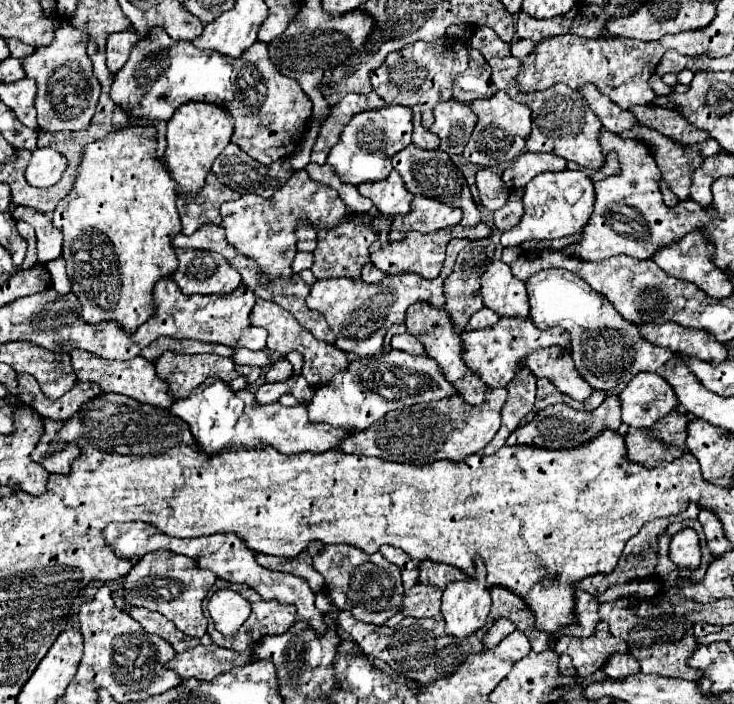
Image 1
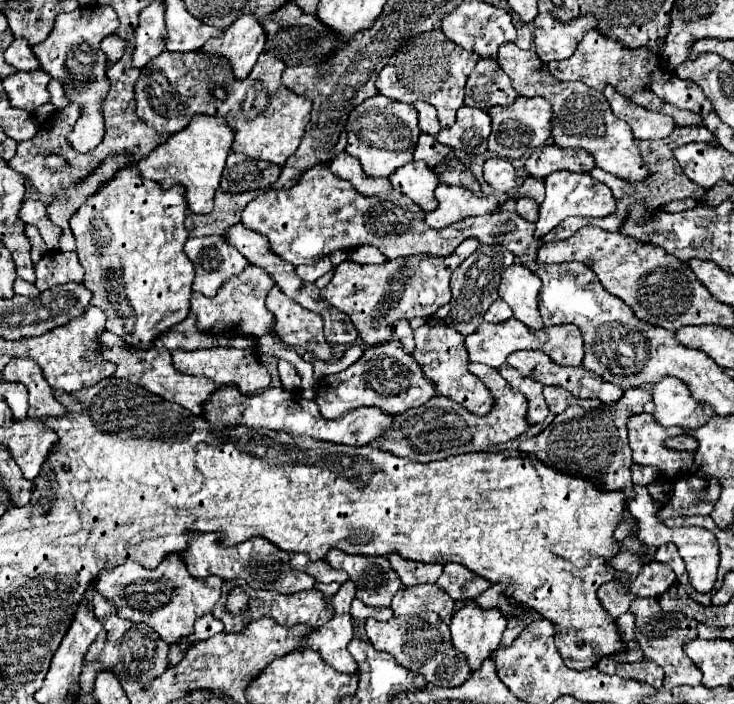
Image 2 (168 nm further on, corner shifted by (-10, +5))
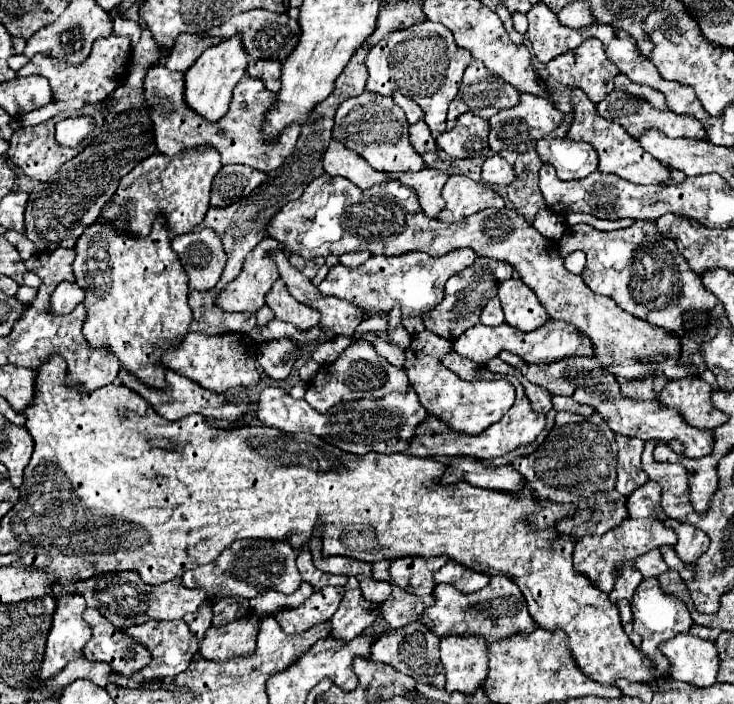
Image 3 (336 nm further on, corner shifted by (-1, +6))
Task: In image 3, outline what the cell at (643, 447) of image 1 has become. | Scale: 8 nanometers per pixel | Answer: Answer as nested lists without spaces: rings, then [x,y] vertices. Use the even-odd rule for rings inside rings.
[[[499,353],[499,357],[521,371],[527,381],[545,387],[549,393],[559,393],[565,397],[571,397],[577,403],[585,403],[599,411],[609,427],[625,437],[639,437],[639,439],[679,439],[685,443],[685,455],[687,457],[703,457],[703,453],[711,453],[711,431],[707,429],[693,429],[689,427],[675,409],[663,409],[657,399],[653,401],[631,401],[625,399],[619,393],[619,383],[613,375],[607,375],[601,371],[601,365],[593,357],[567,357],[555,363],[545,365],[531,365],[523,361],[521,357],[515,357],[515,353]]]

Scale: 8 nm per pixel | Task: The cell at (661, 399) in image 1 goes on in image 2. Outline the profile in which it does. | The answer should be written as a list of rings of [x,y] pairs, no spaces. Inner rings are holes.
[[[666,376],[658,384],[652,386],[654,396],[654,418],[662,426],[680,426],[686,430],[696,430],[708,422],[708,418],[716,416],[714,410],[692,398],[688,386],[678,378]]]

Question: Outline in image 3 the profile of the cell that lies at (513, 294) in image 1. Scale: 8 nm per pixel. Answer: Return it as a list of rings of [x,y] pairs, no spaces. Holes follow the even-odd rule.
[[[521,279],[503,281],[497,297],[505,311],[505,323],[519,331],[535,331],[549,319],[537,295]]]

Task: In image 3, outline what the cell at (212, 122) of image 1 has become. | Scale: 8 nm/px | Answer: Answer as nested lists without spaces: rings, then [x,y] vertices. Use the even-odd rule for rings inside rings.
[[[205,145],[203,149],[185,149],[173,157],[165,153],[153,153],[121,179],[111,205],[101,211],[101,221],[111,221],[135,235],[147,235],[155,213],[161,211],[167,215],[171,233],[181,235],[193,231],[193,227],[203,221],[209,209],[209,191],[219,169],[221,159],[211,145]]]

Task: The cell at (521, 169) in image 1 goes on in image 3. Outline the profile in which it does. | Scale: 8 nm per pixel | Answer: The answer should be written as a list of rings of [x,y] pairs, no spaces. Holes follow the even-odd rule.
[[[539,139],[537,153],[545,165],[555,167],[563,181],[583,179],[597,169],[597,153],[583,141]]]

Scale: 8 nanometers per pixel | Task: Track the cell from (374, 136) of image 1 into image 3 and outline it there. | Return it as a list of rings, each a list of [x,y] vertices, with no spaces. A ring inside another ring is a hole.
[[[365,91],[359,97],[343,101],[343,105],[339,105],[335,113],[333,139],[353,149],[377,171],[397,173],[397,171],[419,171],[425,167],[419,153],[409,143],[409,123],[405,119],[403,109],[397,107],[391,97],[383,97],[379,93]]]

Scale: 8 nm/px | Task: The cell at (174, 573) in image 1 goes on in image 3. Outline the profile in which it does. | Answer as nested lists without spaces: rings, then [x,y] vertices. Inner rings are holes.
[[[119,571],[119,573],[105,573],[95,575],[85,581],[77,581],[73,585],[73,593],[85,597],[87,607],[95,607],[105,615],[117,629],[127,629],[131,625],[139,625],[145,621],[181,621],[187,613],[197,611],[201,603],[209,597],[203,589],[187,589],[181,583],[181,577],[165,581],[161,585],[143,583],[137,571]]]

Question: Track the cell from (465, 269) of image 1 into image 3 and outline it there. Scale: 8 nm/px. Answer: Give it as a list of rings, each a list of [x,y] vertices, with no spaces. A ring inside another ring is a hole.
[[[477,255],[475,263],[469,265],[467,269],[459,271],[457,275],[453,275],[447,283],[445,283],[445,299],[431,311],[427,311],[423,315],[423,323],[429,331],[433,331],[439,337],[451,339],[455,341],[461,333],[465,333],[469,327],[479,323],[479,313],[483,309],[483,305],[497,295],[499,283],[503,283],[505,279],[509,279],[513,275],[513,267],[505,261],[497,261],[491,257],[483,257]]]

